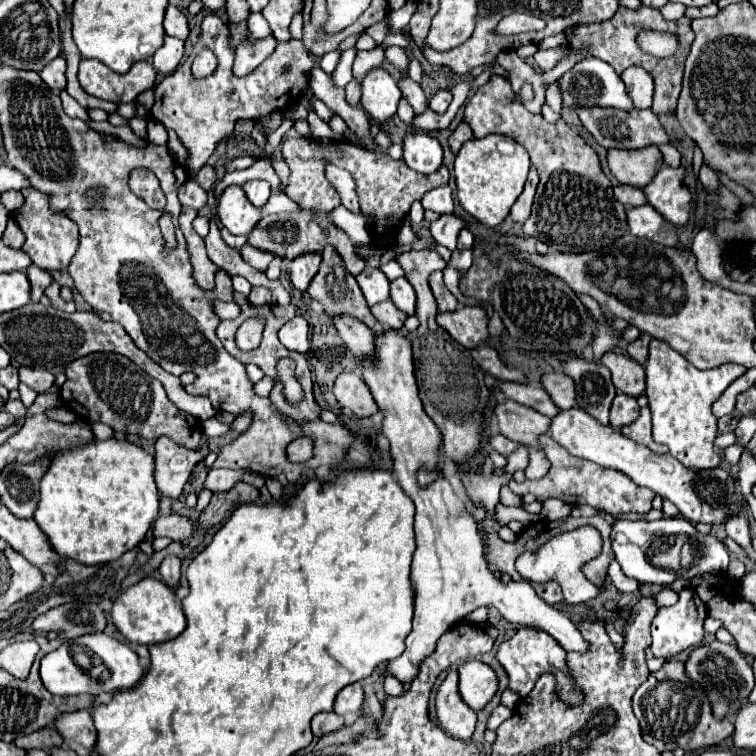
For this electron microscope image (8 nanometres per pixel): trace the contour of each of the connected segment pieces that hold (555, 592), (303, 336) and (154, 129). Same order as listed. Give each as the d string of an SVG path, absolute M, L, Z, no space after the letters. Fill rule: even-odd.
M532 583L536 595L540 599L544 599L548 605L558 605L562 603L562 589L558 583Z
M296 315L294 319L290 319L282 329L280 329L280 341L282 345L286 345L288 349L292 351L298 351L298 353L306 353L308 347L310 347L310 341L308 341L308 323L302 315Z
M150 118L147 122L147 139L154 145L165 145L168 134L164 125Z

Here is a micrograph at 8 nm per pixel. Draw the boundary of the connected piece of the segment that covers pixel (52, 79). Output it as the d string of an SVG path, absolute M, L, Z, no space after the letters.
M56 57L52 63L48 63L48 67L44 67L44 71L40 71L40 77L52 89L66 89L66 59Z

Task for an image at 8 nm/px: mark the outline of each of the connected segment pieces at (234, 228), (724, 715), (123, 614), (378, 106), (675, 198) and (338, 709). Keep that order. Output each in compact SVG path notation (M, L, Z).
M230 185L218 201L218 217L232 235L248 235L260 221L262 211L248 201L240 185Z
M718 639L710 641L708 645L696 647L692 649L692 653L686 659L686 675L700 683L700 687L704 687L710 703L712 703L712 713L716 715L716 719L728 719L734 717L736 711L740 711L740 707L744 707L744 703L748 703L748 695L754 687L754 673L752 667L748 665L744 653L728 643L720 643Z
M146 577L120 593L120 597L114 601L114 607L112 607L112 621L116 629L130 643L136 643L136 645L138 643L154 645L154 643L170 641L178 637L186 627L186 617L182 613L180 603L176 601L176 595L172 593L172 589L164 587L160 579L154 579L154 577Z
M374 67L372 71L368 71L366 77L362 79L360 103L364 111L380 125L384 125L396 115L400 97L402 97L402 91L394 83L394 79L380 67Z
M682 167L660 169L652 183L642 189L648 203L676 227L684 227L690 217L692 193L682 185L684 173L686 171Z
M360 681L346 685L334 701L334 713L338 715L358 715L360 707L364 707L364 687Z

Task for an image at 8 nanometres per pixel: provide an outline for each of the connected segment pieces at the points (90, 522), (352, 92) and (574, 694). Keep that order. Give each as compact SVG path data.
M106 439L106 441L94 441L92 445L86 445L86 447L78 447L78 449L70 449L66 453L62 453L60 457L56 457L52 461L52 465L48 467L46 475L42 477L42 483L40 483L40 503L38 503L38 509L34 513L34 521L38 523L38 527L44 531L48 543L52 545L52 549L60 555L60 557L68 557L68 559L74 559L82 565L100 565L100 563L110 563L110 561L116 561L120 559L126 551L138 547L142 543L142 539L146 537L146 533L150 531L152 523L156 521L158 517L158 487L156 487L156 479L154 479L154 459L140 447L132 445L132 443L122 443L122 441L116 441L116 439Z
M352 79L348 85L346 85L346 99L348 99L348 105L358 105L358 99L360 99L360 81Z
M534 627L518 629L512 639L500 643L496 659L508 675L508 689L514 691L520 699L526 699L530 695L532 687L536 685L538 677L544 671L552 671L552 675L556 675L556 693L564 699L564 703L568 703L568 707L576 707L578 703L584 701L584 695L580 695L580 691L576 691L572 671L568 671L566 651L546 631L540 631L540 629L534 629Z

